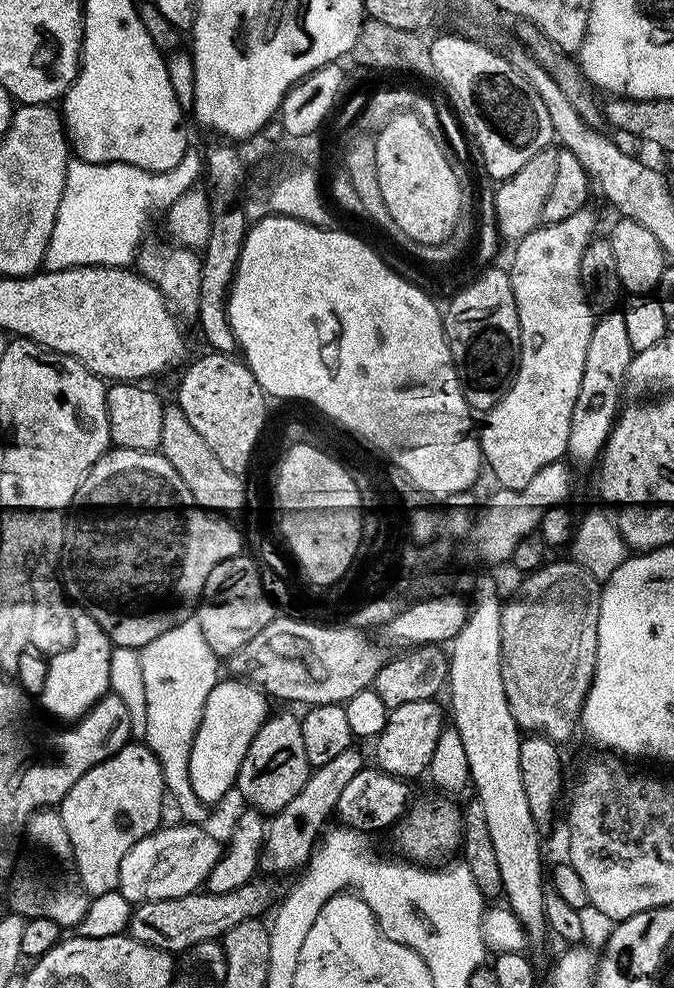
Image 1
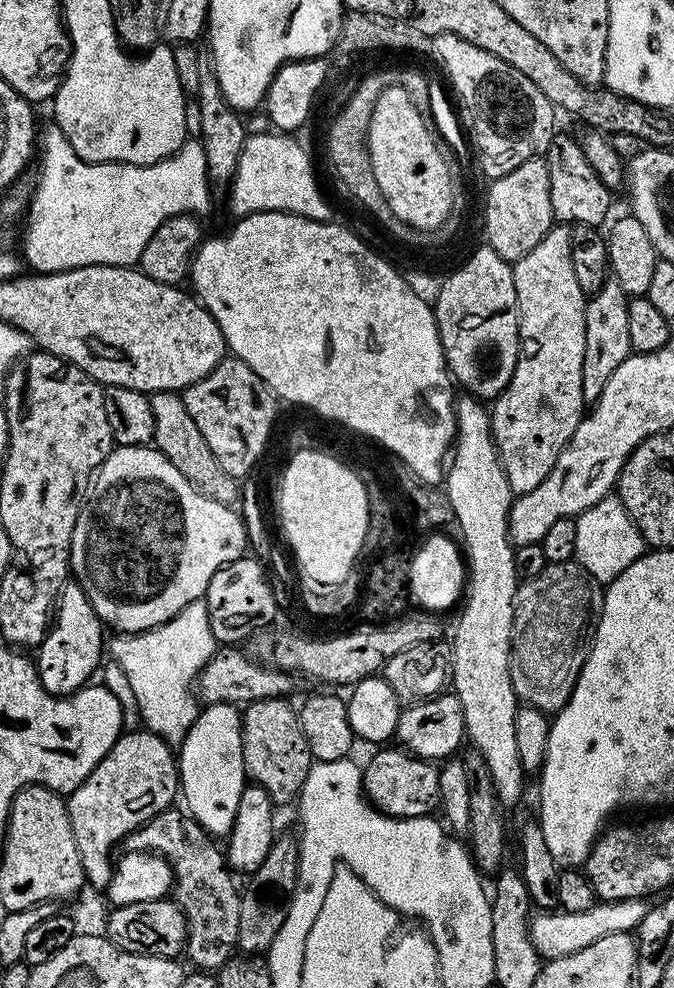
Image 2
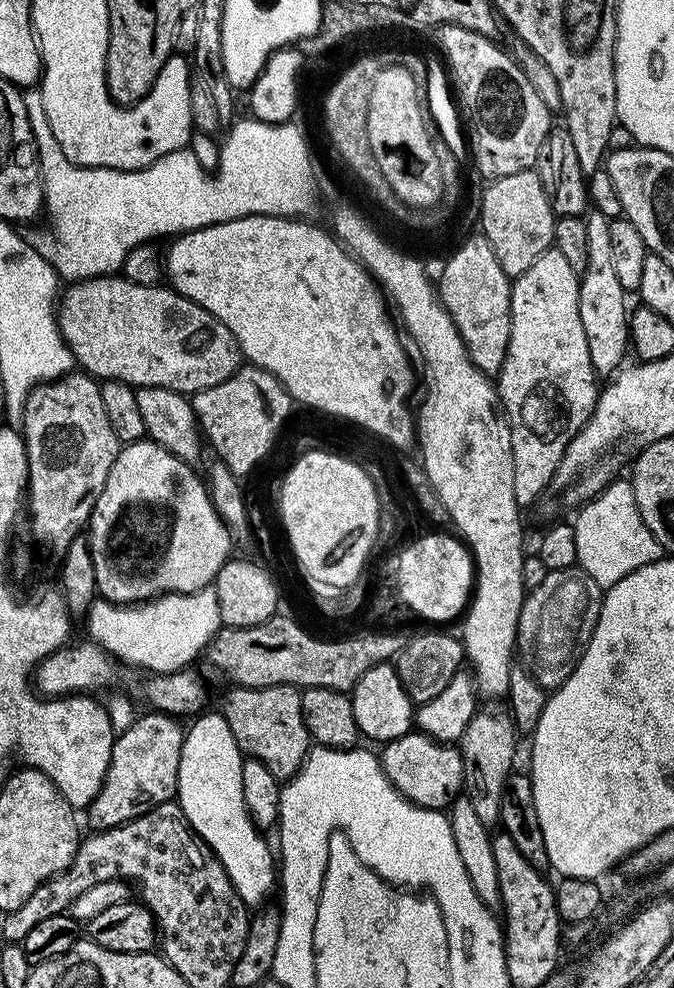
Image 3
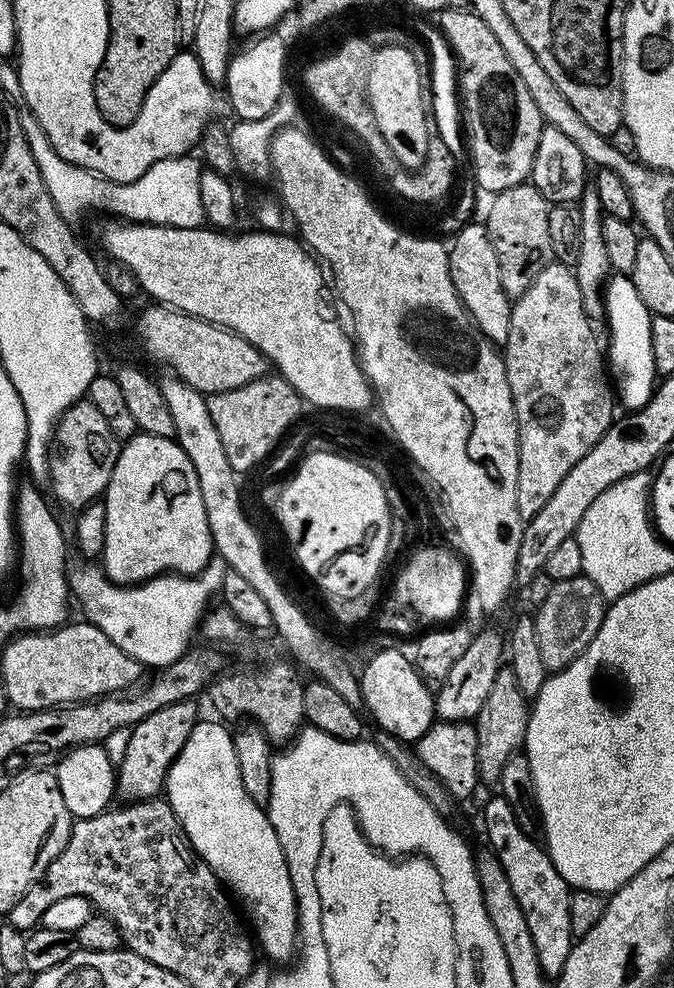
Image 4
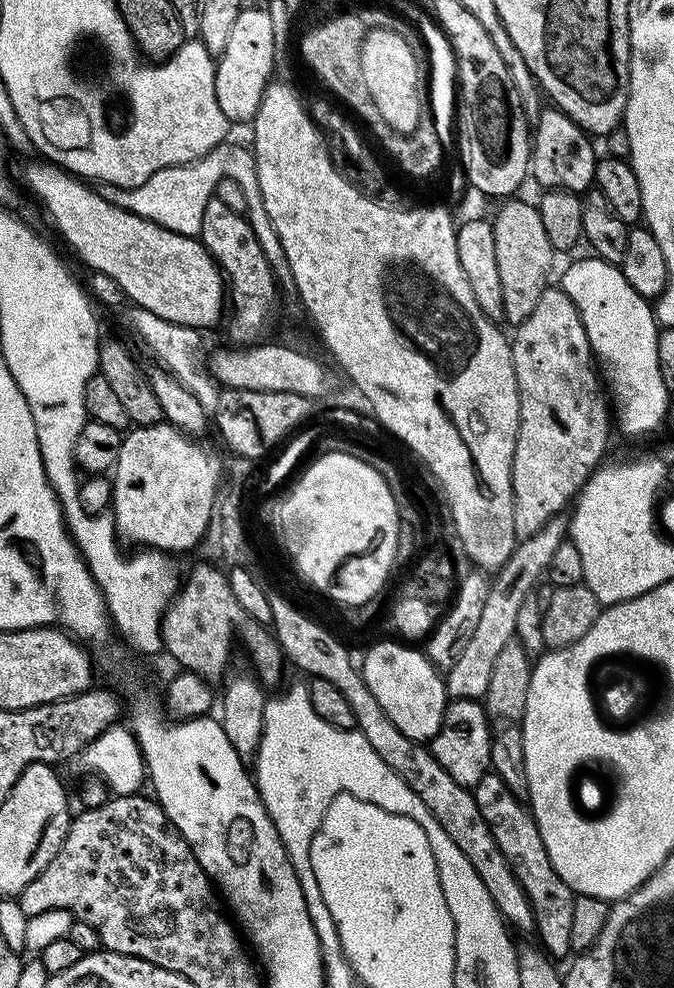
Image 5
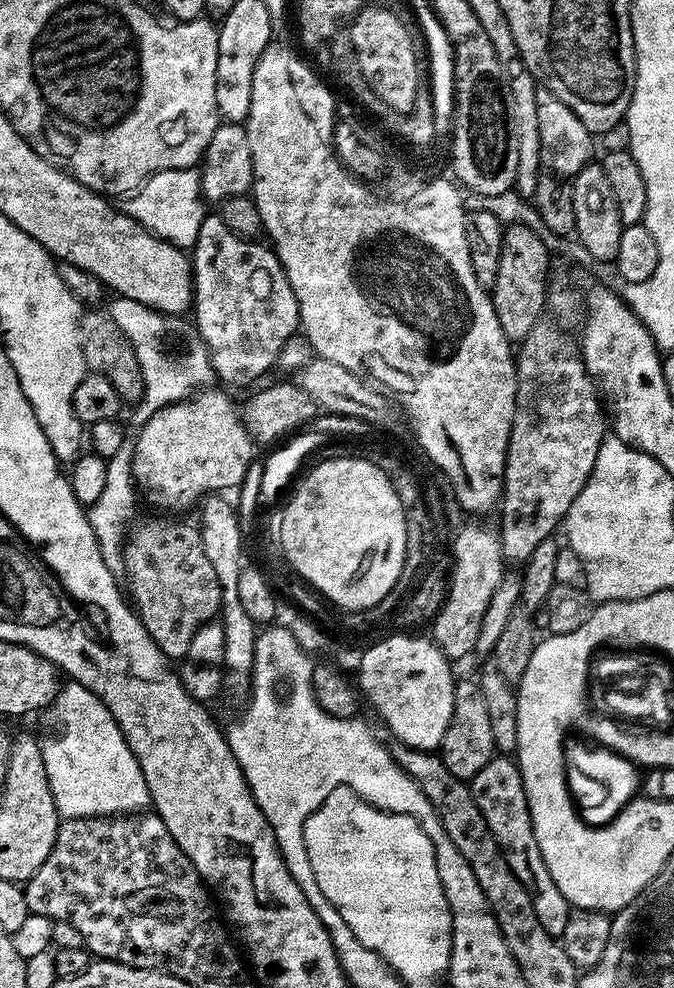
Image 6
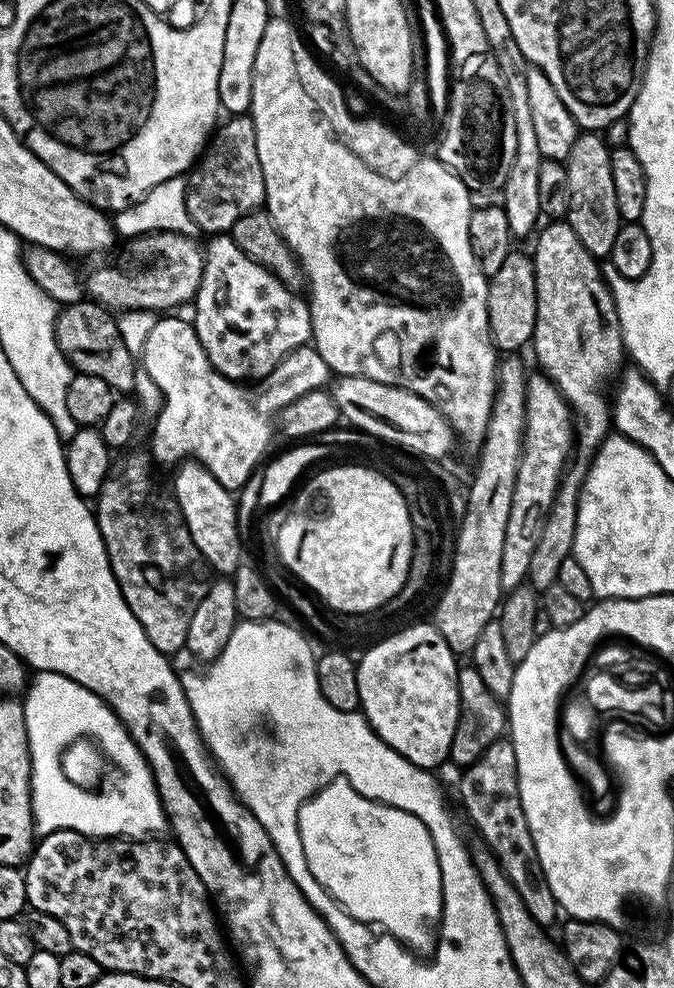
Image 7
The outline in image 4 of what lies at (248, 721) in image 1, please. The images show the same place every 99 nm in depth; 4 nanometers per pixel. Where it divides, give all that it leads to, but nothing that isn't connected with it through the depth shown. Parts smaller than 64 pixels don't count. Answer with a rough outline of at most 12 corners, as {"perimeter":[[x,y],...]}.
{"perimeter":[[201,719],[166,799],[259,951],[291,961],[282,842],[242,787],[232,732]]}

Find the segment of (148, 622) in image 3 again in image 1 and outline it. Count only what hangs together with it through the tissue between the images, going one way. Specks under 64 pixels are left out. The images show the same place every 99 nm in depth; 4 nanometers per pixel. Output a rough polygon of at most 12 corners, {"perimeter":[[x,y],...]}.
{"perimeter":[[195,618],[139,649],[143,743],[179,819],[210,808],[190,750],[221,675]]}

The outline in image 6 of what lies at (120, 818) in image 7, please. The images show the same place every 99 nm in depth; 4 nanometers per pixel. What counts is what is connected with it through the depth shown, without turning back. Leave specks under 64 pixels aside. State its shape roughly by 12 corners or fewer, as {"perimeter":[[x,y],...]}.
{"perimeter":[[86,686],[50,705],[42,744],[61,817],[139,814],[150,797]]}

